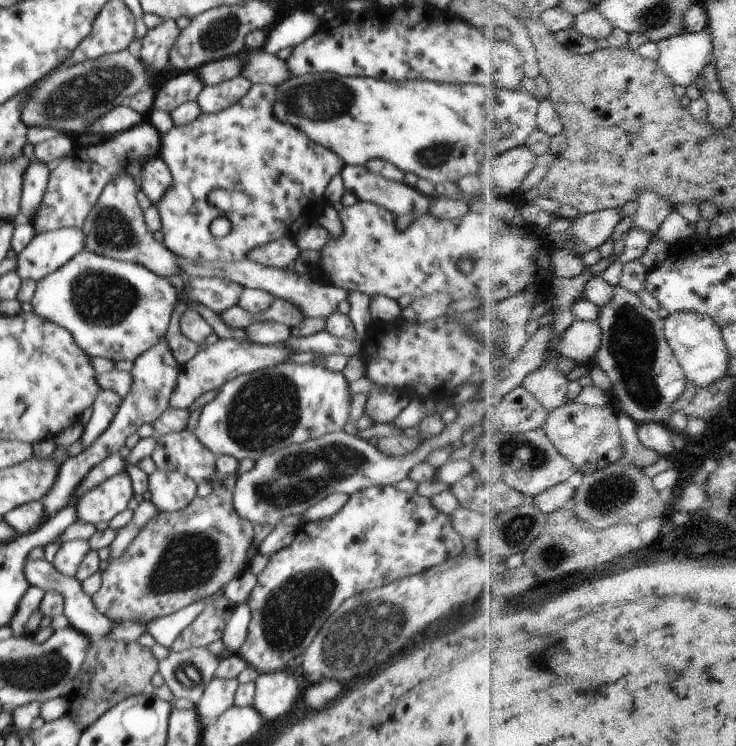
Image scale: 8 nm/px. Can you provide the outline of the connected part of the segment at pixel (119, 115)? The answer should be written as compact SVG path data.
M122 104L100 116L88 127L86 134L101 135L106 138L144 121L147 121L145 115L136 112L128 104Z

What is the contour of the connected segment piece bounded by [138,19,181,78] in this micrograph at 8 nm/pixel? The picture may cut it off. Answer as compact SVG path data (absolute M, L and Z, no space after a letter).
M166 19L160 26L148 30L145 35L138 54L143 65L154 75L154 78L170 63L170 51L174 48L180 33L176 21Z

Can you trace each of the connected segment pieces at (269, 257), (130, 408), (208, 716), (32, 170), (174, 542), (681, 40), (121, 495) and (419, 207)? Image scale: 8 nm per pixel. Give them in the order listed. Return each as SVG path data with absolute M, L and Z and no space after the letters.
M278 239L253 248L246 253L246 258L267 267L286 269L295 263L299 254L300 250L294 240Z
M161 338L158 344L143 352L134 362L131 370L133 383L130 392L121 399L121 403L110 426L93 442L93 445L82 451L77 456L69 457L61 464L61 471L51 491L41 500L45 513L52 518L54 514L68 506L71 496L81 479L86 476L89 470L100 464L106 457L118 453L125 446L126 438L138 432L138 428L153 422L170 407L170 399L177 383L180 365L174 359L168 341Z
M214 677L204 685L203 695L194 707L202 728L214 724L223 712L235 704L235 694L239 684L238 679Z
M34 159L24 171L20 212L27 218L27 222L33 219L35 212L40 208L50 169L46 163Z
M218 483L208 496L194 498L181 510L161 512L150 521L121 556L104 565L102 585L91 596L92 602L113 623L133 621L147 625L156 618L178 612L193 602L212 596L240 574L256 532L254 524L236 512L233 492Z
M702 31L699 33L680 33L666 37L658 42L660 45L662 56L660 56L660 64L664 71L675 81L675 84L681 91L686 91L696 84L696 80L704 74L706 66L716 62L714 37L710 31Z
M118 473L100 483L90 492L82 495L76 503L80 524L109 522L114 516L126 510L128 502L134 496L132 481L128 473Z
M344 165L339 172L343 178L345 190L352 193L358 201L368 201L387 208L397 218L414 210L417 218L429 212L432 198L420 193L415 187L404 182L385 179L383 176L370 172L365 165Z

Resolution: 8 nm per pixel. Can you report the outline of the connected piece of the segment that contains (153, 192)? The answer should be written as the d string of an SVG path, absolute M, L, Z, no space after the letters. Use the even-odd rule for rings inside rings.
M159 156L143 163L144 173L141 189L156 205L164 198L165 191L172 186L173 176L168 165Z

